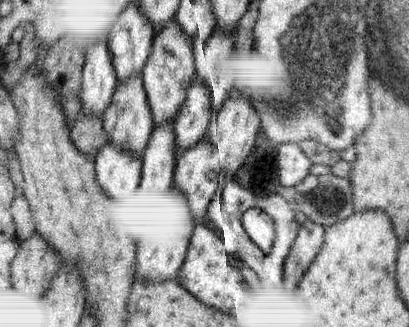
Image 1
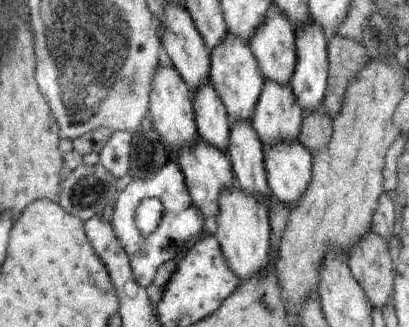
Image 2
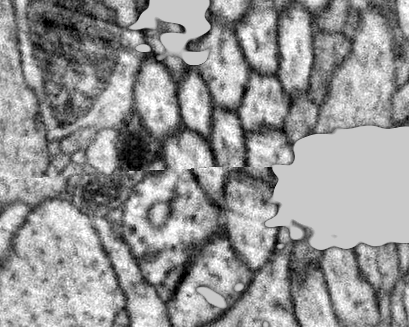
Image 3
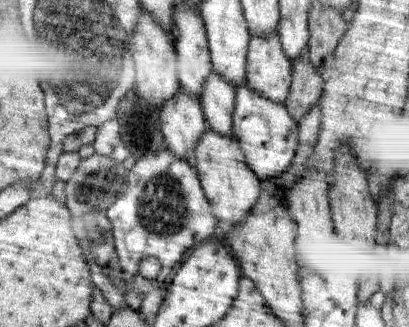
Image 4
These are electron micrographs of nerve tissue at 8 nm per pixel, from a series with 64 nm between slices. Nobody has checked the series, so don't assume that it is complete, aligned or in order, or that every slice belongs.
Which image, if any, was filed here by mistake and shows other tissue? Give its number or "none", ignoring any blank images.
none

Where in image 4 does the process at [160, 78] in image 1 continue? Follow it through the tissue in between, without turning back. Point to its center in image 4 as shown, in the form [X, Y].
[229, 36]

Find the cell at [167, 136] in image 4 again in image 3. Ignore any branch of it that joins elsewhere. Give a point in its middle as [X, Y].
[188, 156]

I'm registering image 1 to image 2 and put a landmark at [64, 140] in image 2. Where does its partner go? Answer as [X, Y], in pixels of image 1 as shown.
[351, 151]

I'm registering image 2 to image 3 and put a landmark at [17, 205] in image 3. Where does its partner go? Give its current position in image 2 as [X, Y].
[5, 205]

